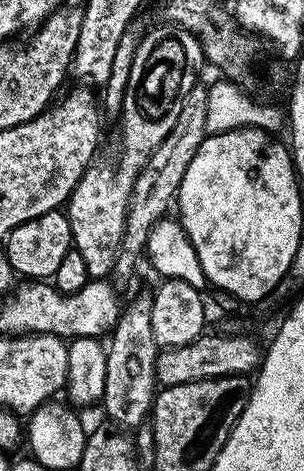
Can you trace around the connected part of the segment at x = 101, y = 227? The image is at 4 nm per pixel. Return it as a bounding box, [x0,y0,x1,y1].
[65,25,205,279]

